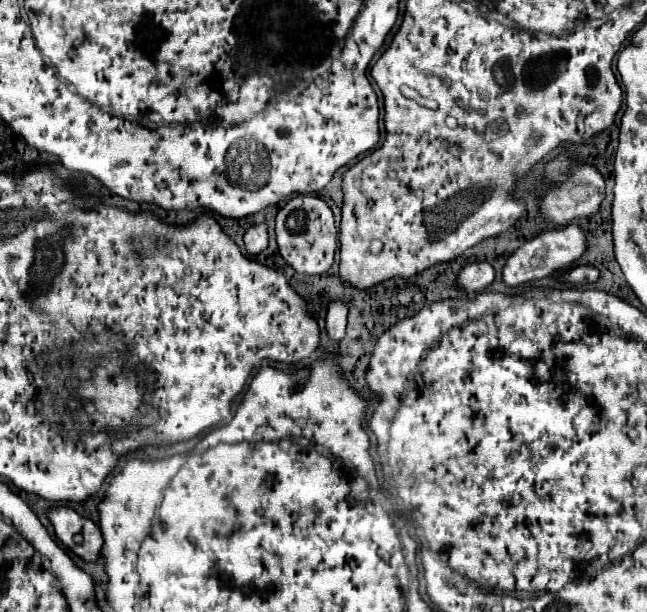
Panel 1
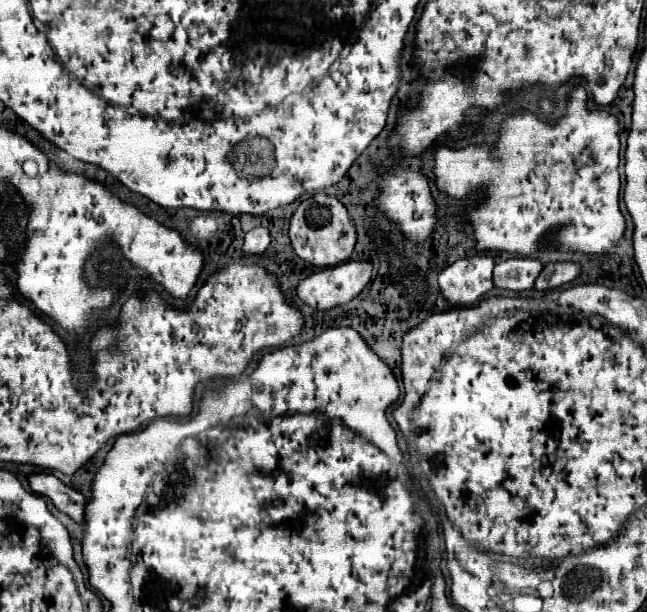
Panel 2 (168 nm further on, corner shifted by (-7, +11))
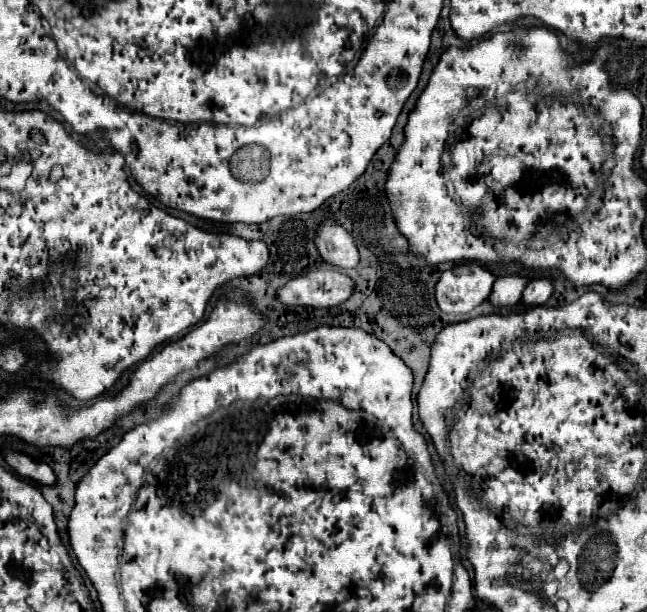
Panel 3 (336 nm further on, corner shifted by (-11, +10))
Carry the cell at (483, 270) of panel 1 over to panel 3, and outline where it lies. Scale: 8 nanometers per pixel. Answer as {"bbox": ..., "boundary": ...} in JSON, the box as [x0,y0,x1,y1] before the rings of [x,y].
{"bbox":[436,263,494,313],"boundary":[[[462,263],[442,273],[436,283],[436,303],[446,313],[470,313],[486,301],[492,291],[494,275],[480,263]]]}

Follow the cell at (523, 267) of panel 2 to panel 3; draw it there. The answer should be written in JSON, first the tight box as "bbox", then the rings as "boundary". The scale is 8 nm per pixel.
{"bbox":[490,275,528,307],"boundary":[[[504,275],[494,281],[490,301],[498,307],[506,305],[516,305],[522,299],[522,291],[528,283],[528,277],[524,275]]]}

